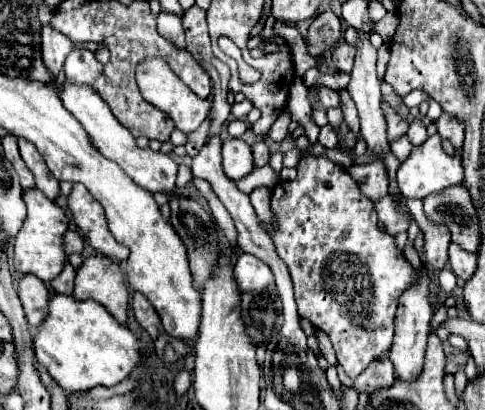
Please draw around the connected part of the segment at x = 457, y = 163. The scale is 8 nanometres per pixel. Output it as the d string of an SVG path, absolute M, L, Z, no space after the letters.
M438 135L428 137L428 141L420 147L412 149L412 155L400 165L398 169L398 185L404 197L416 197L424 199L432 193L440 193L446 187L460 185L464 181L464 169L462 169L462 159L458 153L450 155L442 147L442 139Z

